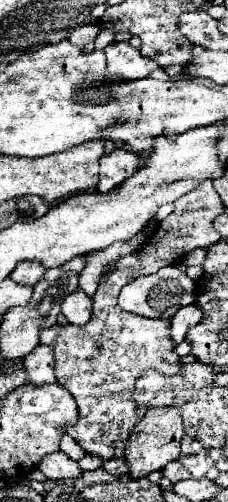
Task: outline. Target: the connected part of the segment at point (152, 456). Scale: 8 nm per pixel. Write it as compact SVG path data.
M173 407L147 409L143 419L131 431L127 439L127 447L125 447L125 461L127 461L131 479L139 481L153 471L161 471L169 461L177 459L181 437L183 437L183 425L181 425L181 415L177 409Z

